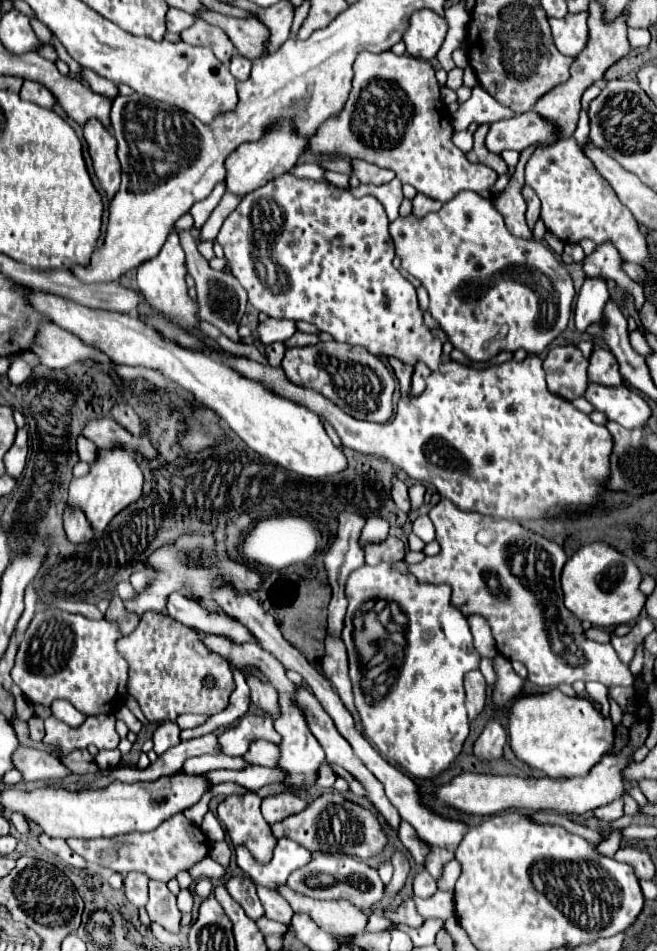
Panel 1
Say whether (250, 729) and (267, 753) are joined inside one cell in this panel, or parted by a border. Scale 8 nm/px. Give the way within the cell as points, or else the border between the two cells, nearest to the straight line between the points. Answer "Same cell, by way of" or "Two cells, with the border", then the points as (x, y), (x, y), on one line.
Two cells, with the border (241, 757), (247, 753), (250, 743), (254, 742), (255, 740), (268, 740), (269, 742), (273, 742), (273, 744), (277, 745)

